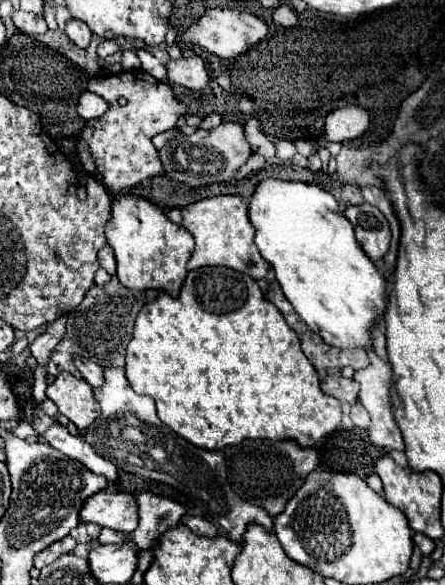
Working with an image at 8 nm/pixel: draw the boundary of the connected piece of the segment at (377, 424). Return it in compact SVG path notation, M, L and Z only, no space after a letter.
M371 350L369 352L369 360L371 364L365 368L365 370L359 370L355 372L355 380L361 384L361 392L359 392L359 402L365 406L365 410L371 414L371 426L369 426L369 438L373 444L381 446L381 448L389 448L389 450L405 450L405 442L403 442L403 436L401 436L401 430L395 422L395 416L393 416L393 404L391 404L391 390L389 390L389 384L391 384L391 376L393 376L393 370L387 362L383 362L381 358L377 358L377 354Z

